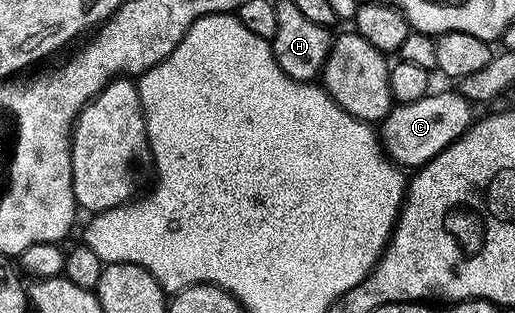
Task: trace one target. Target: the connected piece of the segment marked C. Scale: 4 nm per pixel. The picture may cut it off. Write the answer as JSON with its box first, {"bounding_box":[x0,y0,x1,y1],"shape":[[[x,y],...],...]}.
{"bounding_box":[379,90,475,168],"shape":[[[449,90],[443,91],[442,94],[430,92],[414,102],[403,102],[394,105],[386,118],[379,124],[379,137],[385,153],[389,156],[390,162],[402,168],[408,168],[408,166],[420,168],[435,156],[439,156],[439,152],[446,150],[456,138],[463,136],[466,130],[473,125],[474,121],[475,113],[473,114],[468,100],[463,95],[452,94]]]}

